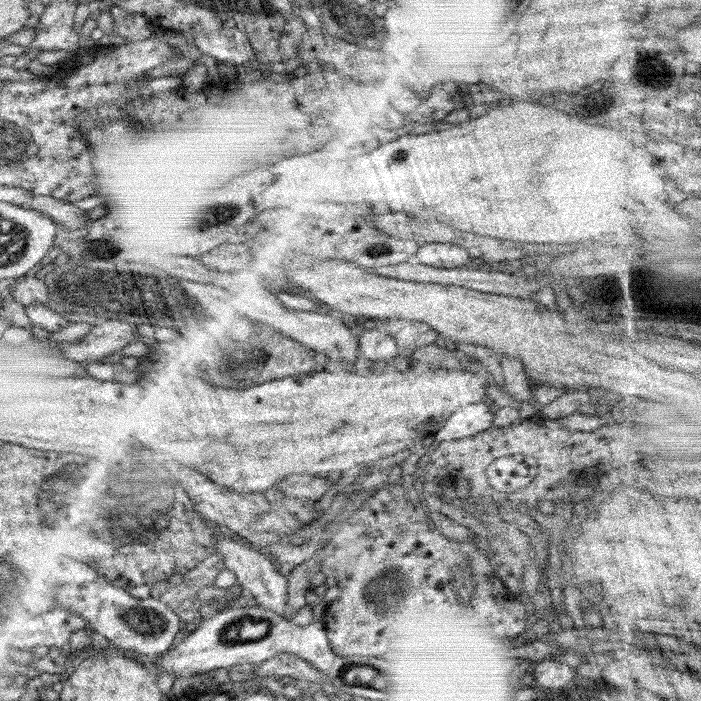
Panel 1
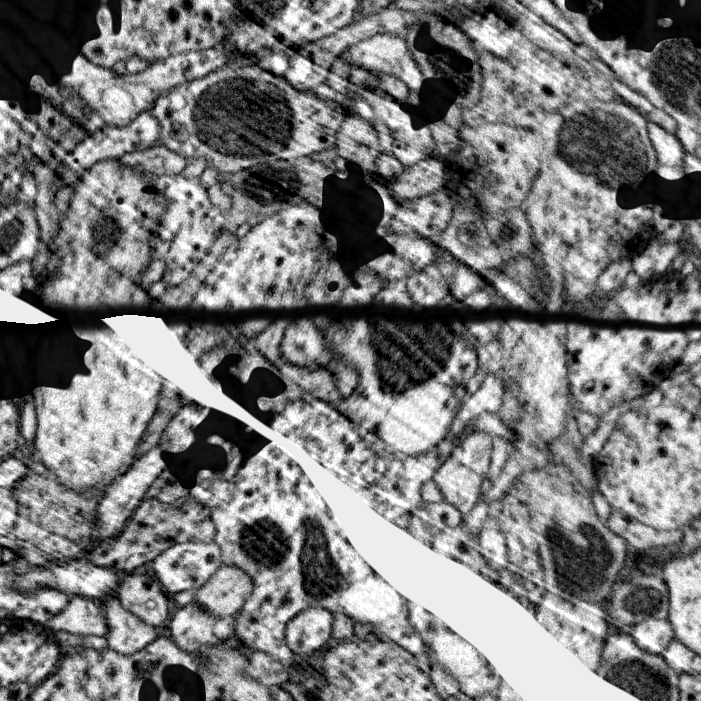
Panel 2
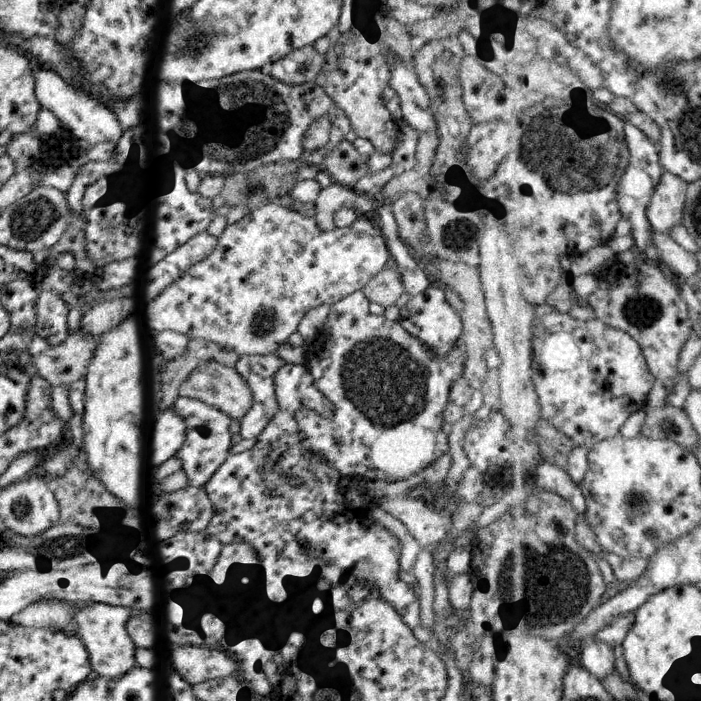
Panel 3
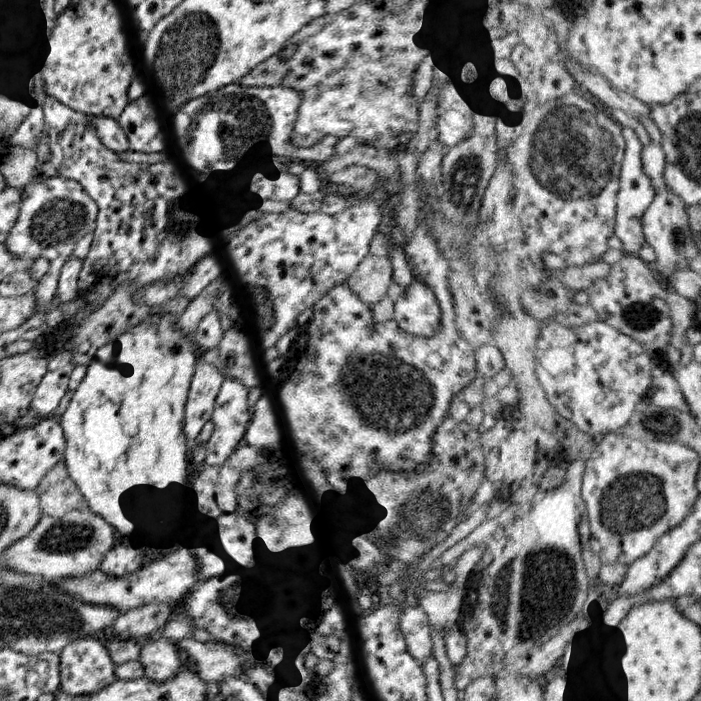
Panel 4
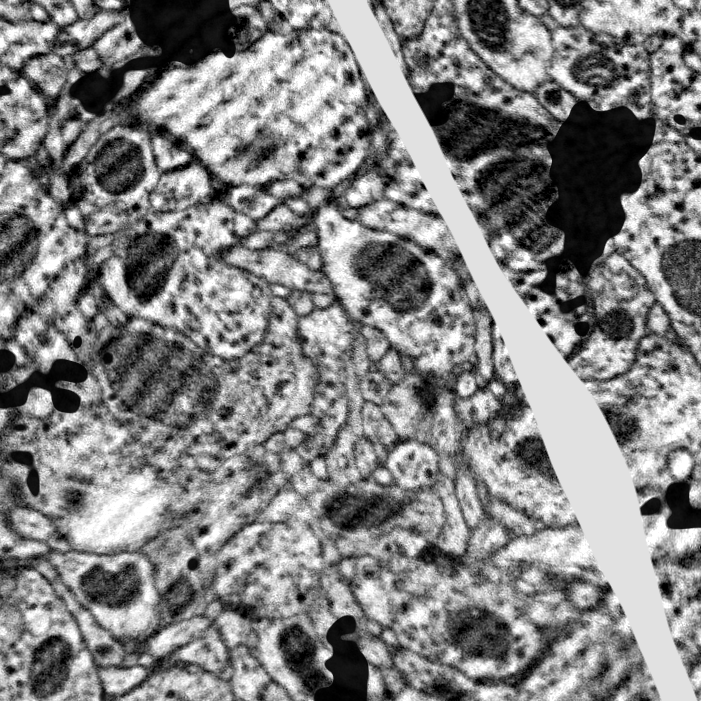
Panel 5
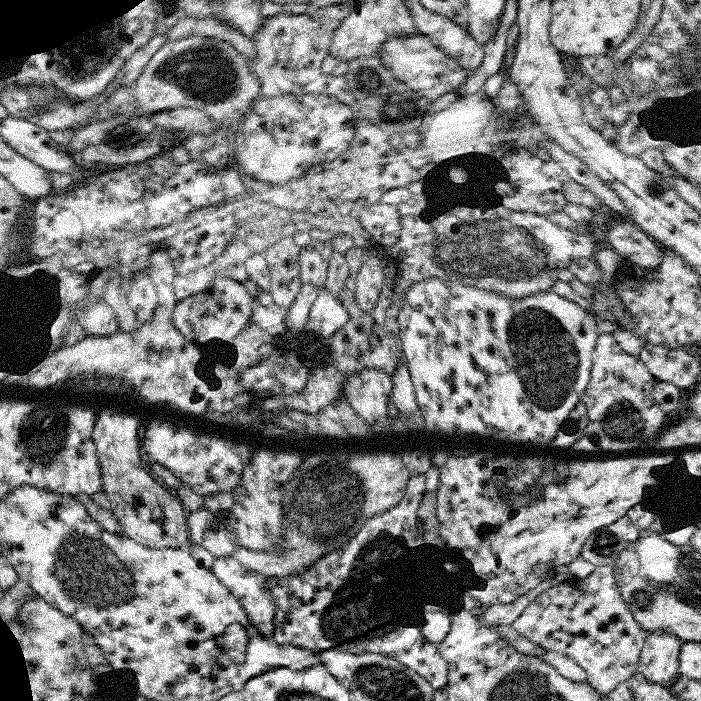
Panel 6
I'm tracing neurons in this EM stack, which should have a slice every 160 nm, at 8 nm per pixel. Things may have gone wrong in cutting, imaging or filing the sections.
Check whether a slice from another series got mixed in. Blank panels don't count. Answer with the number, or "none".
1

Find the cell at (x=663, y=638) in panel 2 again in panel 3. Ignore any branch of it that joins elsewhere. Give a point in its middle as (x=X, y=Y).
(x=598, y=658)

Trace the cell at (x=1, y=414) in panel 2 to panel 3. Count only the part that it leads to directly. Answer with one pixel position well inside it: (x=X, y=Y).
(x=40, y=431)

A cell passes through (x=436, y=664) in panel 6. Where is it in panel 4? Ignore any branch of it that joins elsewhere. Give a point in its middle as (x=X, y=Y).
(x=153, y=223)

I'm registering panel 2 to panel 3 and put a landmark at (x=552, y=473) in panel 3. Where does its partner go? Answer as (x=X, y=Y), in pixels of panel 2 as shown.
(x=560, y=443)

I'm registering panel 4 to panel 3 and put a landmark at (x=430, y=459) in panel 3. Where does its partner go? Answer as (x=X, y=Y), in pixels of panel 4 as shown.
(x=443, y=477)

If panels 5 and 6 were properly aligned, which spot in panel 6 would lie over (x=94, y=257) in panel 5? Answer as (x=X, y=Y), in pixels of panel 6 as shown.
(x=598, y=321)

